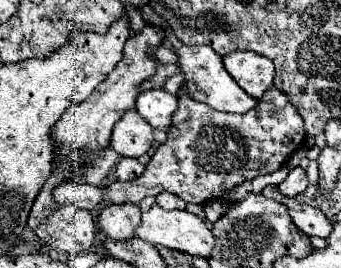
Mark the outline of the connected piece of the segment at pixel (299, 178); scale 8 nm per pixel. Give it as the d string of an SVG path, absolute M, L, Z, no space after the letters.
M294 167L288 177L278 185L280 193L286 195L286 197L296 197L300 193L304 193L304 189L308 187L308 179L306 179L306 173L302 167Z

